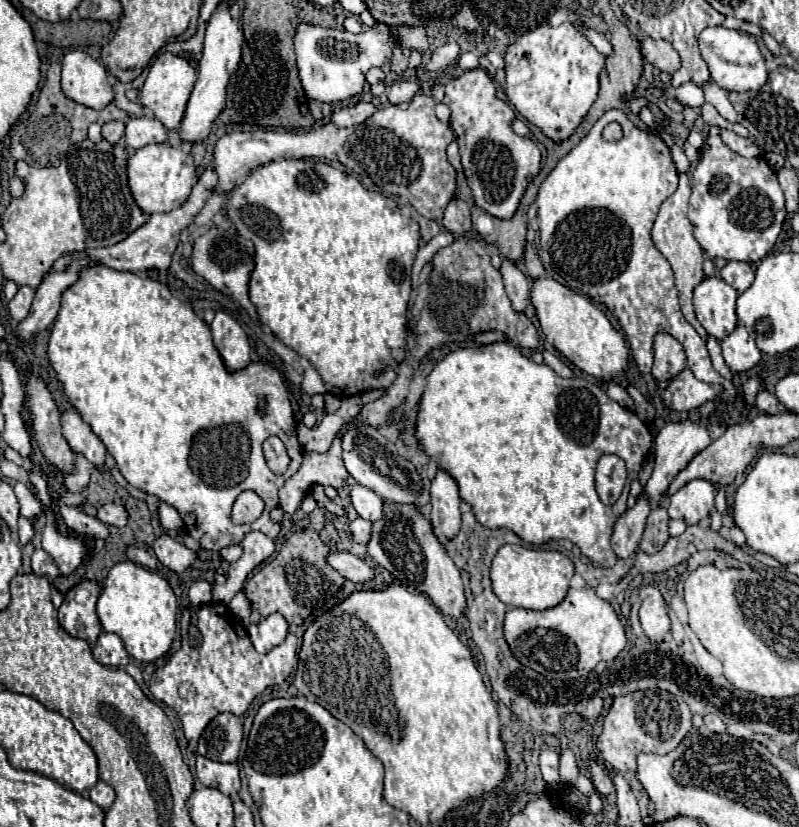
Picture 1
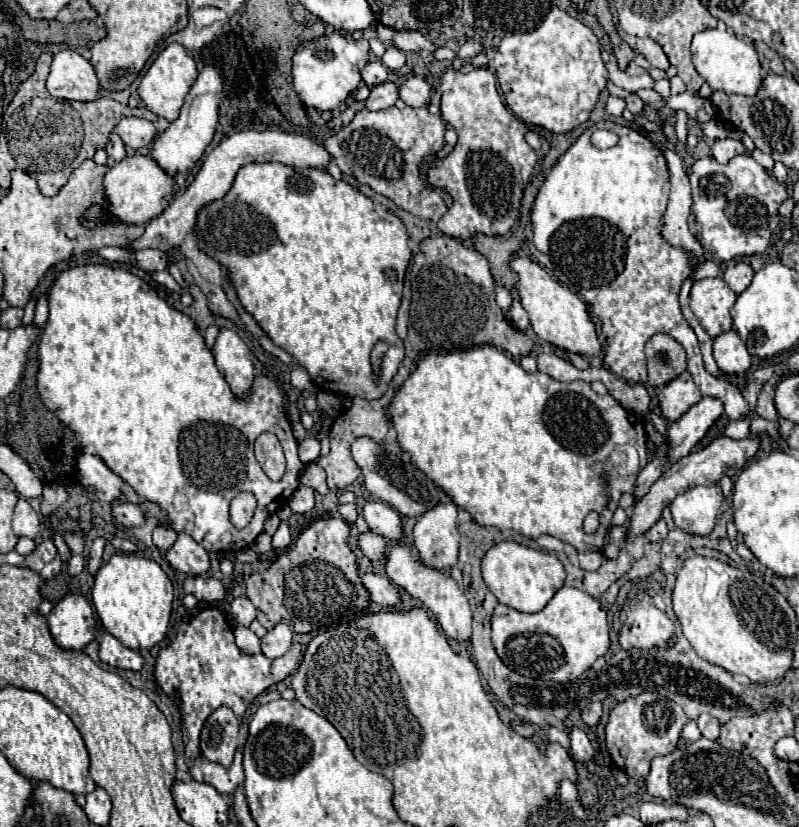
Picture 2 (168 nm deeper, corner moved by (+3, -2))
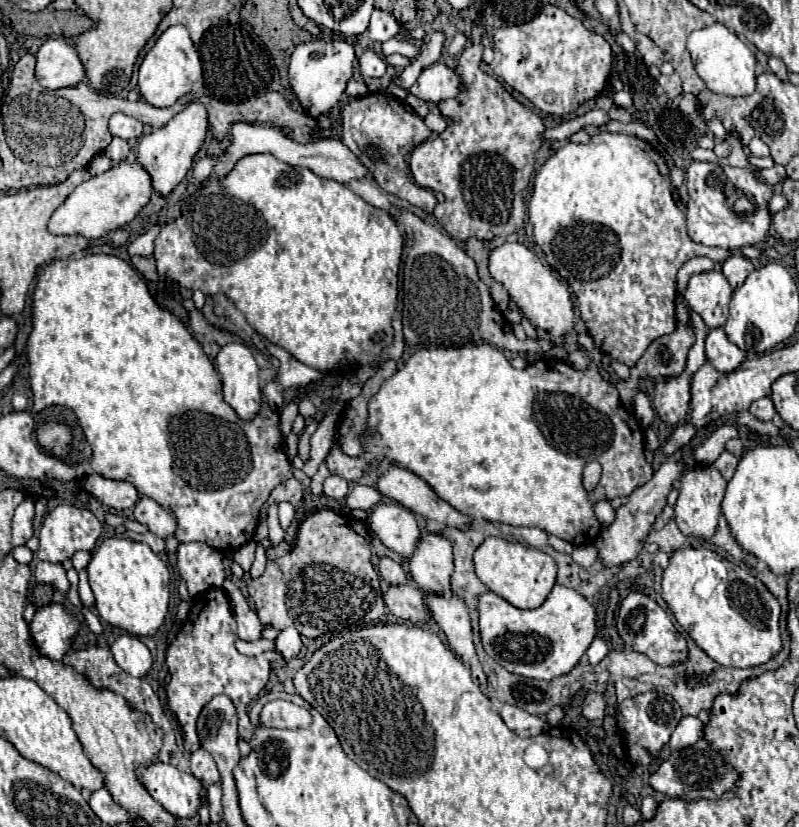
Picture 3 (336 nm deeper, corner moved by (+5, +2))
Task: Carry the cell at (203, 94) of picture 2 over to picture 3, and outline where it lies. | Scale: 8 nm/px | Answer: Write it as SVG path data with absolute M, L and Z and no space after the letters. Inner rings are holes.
M189 104L167 126L143 136L139 150L137 150L137 162L151 176L153 190L157 194L169 196L173 192L173 188L185 178L185 174L189 172L189 168L193 164L197 150L203 144L205 134L207 134L207 112L205 112L203 104Z

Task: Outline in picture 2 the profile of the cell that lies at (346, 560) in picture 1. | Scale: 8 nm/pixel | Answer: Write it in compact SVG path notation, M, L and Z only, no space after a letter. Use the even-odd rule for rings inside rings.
M359 574L361 576L361 582L369 594L369 598L379 604L379 606L397 606L401 600L399 600L399 594L397 590L393 588L393 584L389 582L389 578L381 578L377 574Z

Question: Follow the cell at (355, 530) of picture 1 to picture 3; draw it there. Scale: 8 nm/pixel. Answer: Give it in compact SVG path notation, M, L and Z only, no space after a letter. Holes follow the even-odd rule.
M381 558L381 562L379 562L379 574L391 586L407 584L407 572L397 562L393 562L391 558Z

